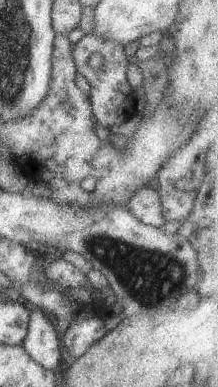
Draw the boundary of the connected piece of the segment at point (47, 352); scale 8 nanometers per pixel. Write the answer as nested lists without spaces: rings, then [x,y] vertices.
[[[37,308],[29,311],[28,331],[20,346],[30,359],[48,371],[64,357],[60,354],[60,343],[52,323]]]

